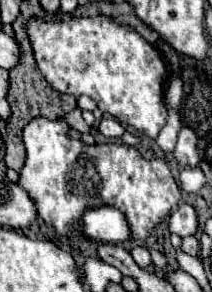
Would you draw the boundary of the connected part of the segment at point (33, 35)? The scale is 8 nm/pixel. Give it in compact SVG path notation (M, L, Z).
M32 18L26 28L40 72L58 92L90 96L104 114L112 114L124 126L134 126L148 138L156 138L166 122L162 78L166 66L158 52L136 32L114 24L110 18L68 18L44 22Z

